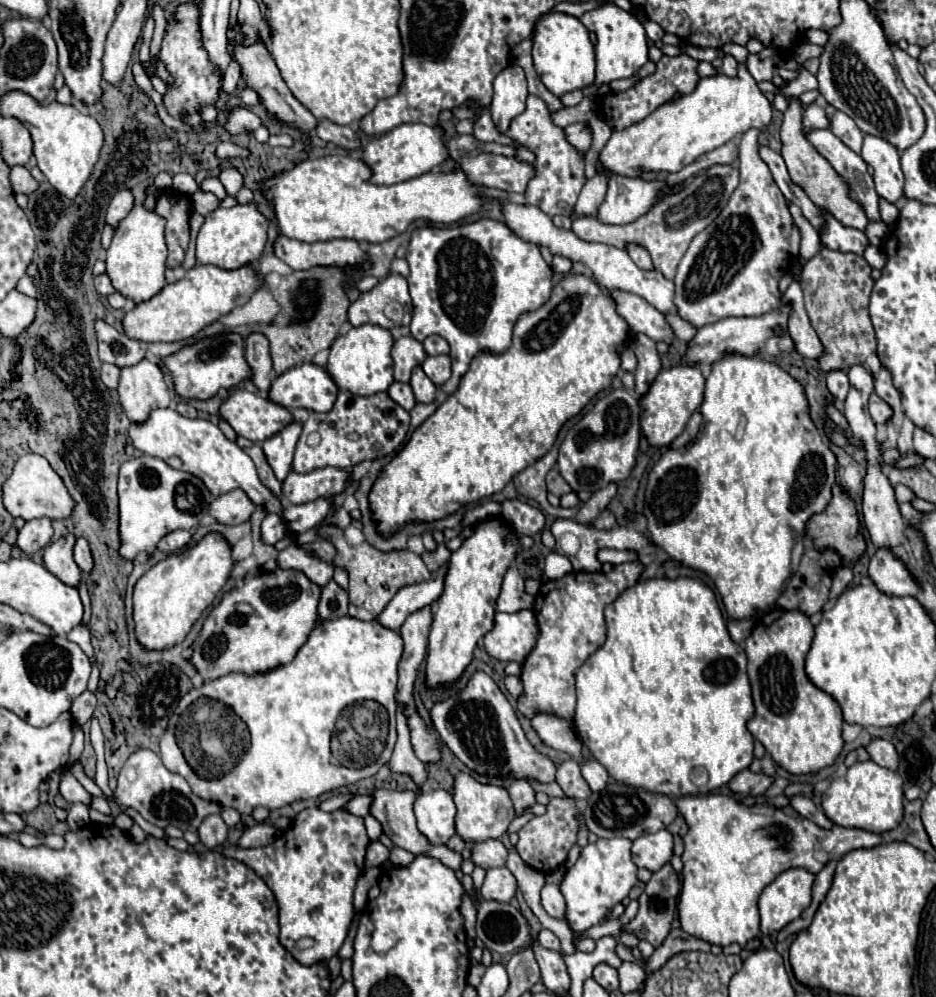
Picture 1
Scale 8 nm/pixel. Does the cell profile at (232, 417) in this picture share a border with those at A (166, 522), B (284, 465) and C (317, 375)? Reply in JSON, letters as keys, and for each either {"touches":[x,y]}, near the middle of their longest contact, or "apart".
{"A":"apart","B":{"touches":[277,432]},"C":{"touches":[277,404]}}

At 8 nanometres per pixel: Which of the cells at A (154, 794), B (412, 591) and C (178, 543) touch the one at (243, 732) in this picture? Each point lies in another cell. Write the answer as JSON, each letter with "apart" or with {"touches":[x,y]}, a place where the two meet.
{"A":{"touches":[190,786]},"B":{"touches":[385,626]},"C":"apart"}

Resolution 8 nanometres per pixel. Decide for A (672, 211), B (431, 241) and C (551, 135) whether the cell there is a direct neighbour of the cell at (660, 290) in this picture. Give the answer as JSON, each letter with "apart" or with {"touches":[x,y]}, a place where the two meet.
{"A":{"touches":[596,241]},"B":{"touches":[518,236]},"C":{"touches":[540,209]}}

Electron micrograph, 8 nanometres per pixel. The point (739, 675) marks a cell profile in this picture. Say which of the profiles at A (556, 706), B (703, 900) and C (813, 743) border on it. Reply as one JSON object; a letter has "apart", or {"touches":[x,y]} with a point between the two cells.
{"A":{"touches":[599,646]},"B":{"touches":[692,794]},"C":{"touches":[751,692]}}

